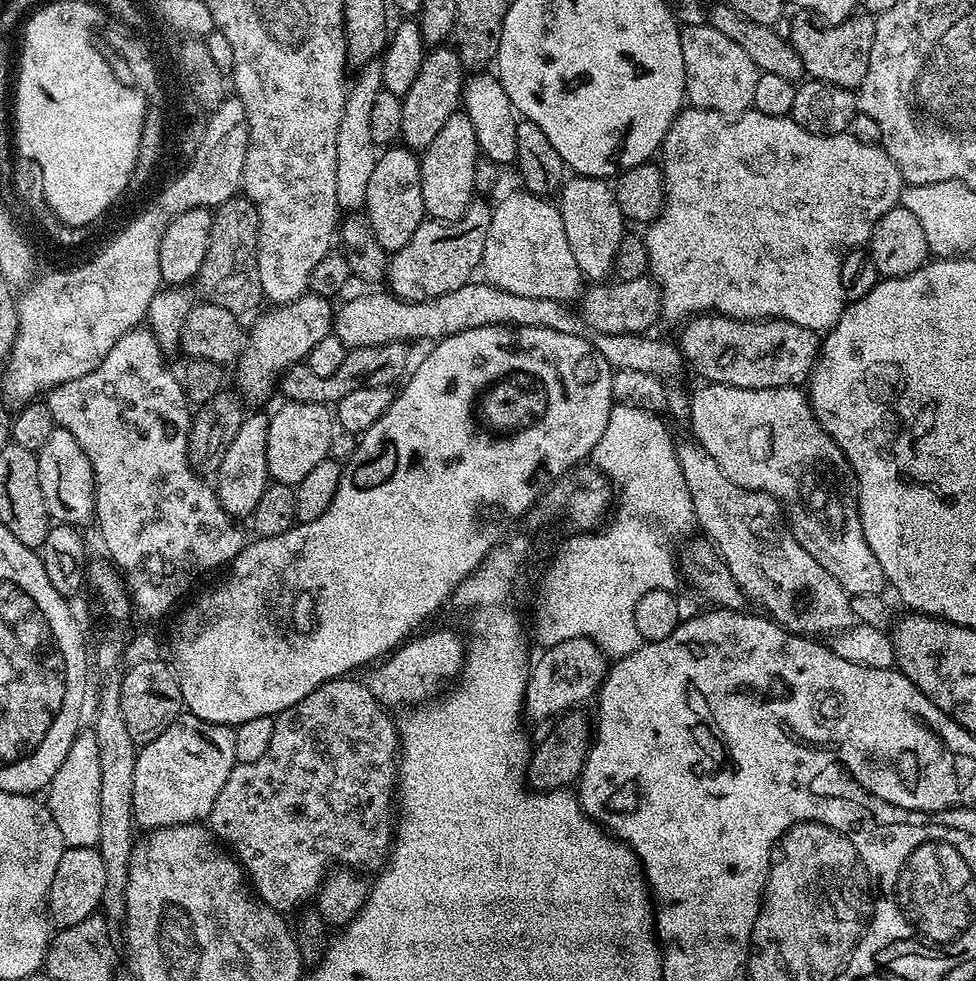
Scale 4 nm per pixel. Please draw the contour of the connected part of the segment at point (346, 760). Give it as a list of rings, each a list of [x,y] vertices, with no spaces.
[[[337,678],[327,680],[318,686],[306,698],[302,698],[294,706],[276,713],[274,717],[274,735],[270,737],[270,746],[266,754],[258,758],[258,762],[237,764],[233,768],[230,778],[226,778],[226,786],[218,790],[218,798],[214,798],[210,828],[217,841],[229,844],[231,855],[235,857],[241,868],[244,869],[247,879],[257,896],[264,903],[270,905],[281,914],[288,914],[291,908],[299,909],[313,899],[319,892],[324,877],[330,866],[347,866],[352,870],[358,868],[379,869],[385,863],[394,839],[394,785],[398,780],[398,730],[392,720],[376,700],[374,693],[368,689],[367,683],[360,684],[356,678]]]

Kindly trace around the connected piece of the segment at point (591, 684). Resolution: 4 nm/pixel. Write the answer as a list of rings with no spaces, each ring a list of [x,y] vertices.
[[[572,638],[543,649],[540,661],[530,668],[528,686],[524,691],[523,715],[535,722],[548,717],[559,717],[561,714],[580,706],[583,700],[597,695],[600,685],[604,683],[610,667],[609,657],[604,655],[593,640]]]

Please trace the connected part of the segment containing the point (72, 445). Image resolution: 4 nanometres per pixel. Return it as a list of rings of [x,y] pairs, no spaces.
[[[57,427],[50,434],[46,446],[36,453],[38,462],[38,486],[42,486],[42,498],[46,498],[49,517],[57,523],[85,526],[93,521],[96,510],[96,475],[90,466],[90,458],[78,446],[70,430]]]

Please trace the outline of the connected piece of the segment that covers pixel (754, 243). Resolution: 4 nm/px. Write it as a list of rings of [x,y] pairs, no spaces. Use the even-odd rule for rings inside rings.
[[[685,107],[677,116],[675,122],[670,126],[670,130],[664,136],[662,145],[662,157],[664,156],[664,164],[662,163],[662,171],[664,173],[664,191],[666,193],[666,203],[664,211],[643,229],[642,239],[645,248],[648,249],[648,272],[653,280],[660,286],[660,306],[662,309],[663,319],[687,321],[689,318],[695,317],[697,314],[716,313],[721,316],[732,316],[735,320],[788,320],[792,324],[797,324],[803,328],[808,328],[811,332],[817,334],[827,333],[837,322],[840,315],[844,313],[846,301],[844,291],[842,290],[842,262],[844,255],[851,252],[854,248],[867,245],[872,238],[872,231],[881,216],[890,209],[897,207],[900,203],[900,194],[905,187],[906,181],[901,176],[898,166],[888,157],[880,144],[866,144],[858,142],[851,134],[833,134],[830,136],[821,136],[808,132],[802,126],[798,126],[788,116],[771,116],[770,114],[762,114],[755,110],[749,110],[735,118],[729,119],[727,116],[721,116],[719,112],[707,112],[704,108]]]

